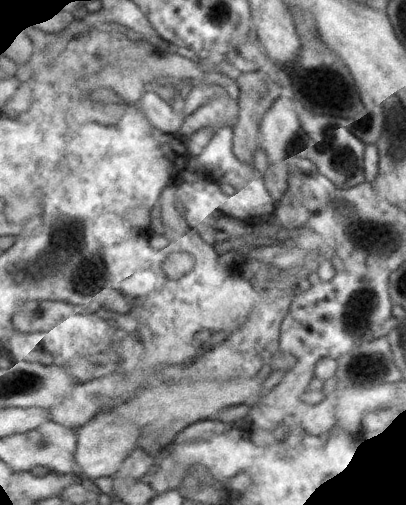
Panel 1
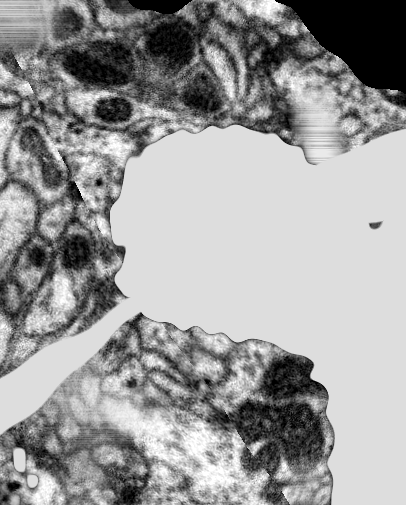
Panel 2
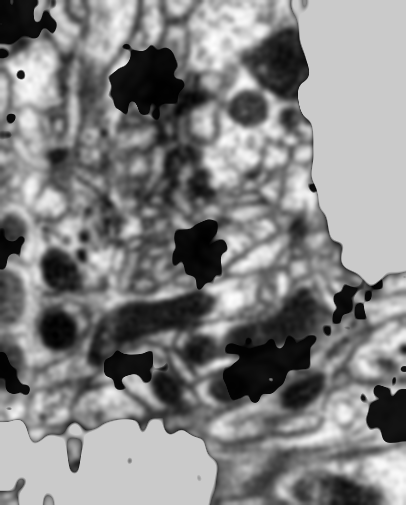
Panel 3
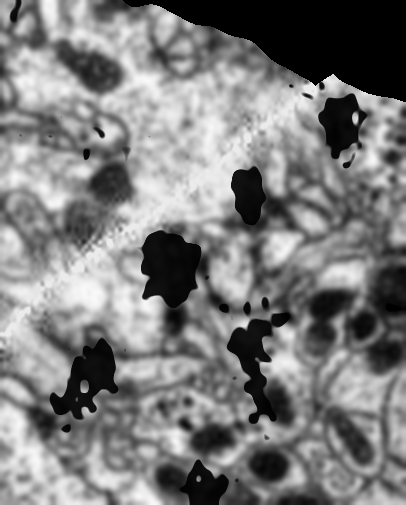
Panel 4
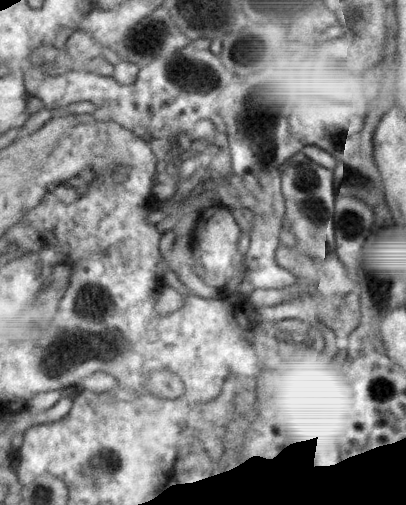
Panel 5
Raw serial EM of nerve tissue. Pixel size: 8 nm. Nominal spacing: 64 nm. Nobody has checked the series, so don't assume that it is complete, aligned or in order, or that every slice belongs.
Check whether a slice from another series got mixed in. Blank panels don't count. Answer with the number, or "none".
none

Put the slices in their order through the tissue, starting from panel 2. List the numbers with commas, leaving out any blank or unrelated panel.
2, 4, 1, 5, 3

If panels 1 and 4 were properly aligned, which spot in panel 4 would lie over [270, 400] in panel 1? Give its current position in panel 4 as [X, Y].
[85, 426]

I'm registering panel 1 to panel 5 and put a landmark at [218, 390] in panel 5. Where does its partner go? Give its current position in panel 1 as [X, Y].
[95, 125]

